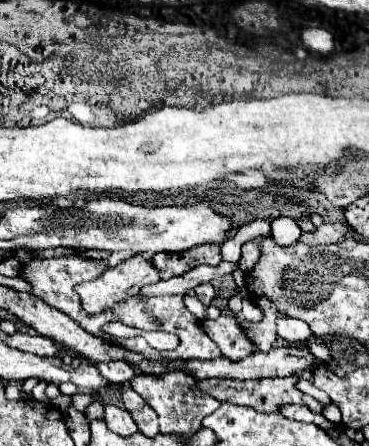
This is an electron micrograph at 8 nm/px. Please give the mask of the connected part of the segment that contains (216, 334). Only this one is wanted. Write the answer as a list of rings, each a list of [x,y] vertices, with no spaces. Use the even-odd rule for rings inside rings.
[[[221,315],[219,319],[203,319],[205,333],[217,343],[221,353],[231,361],[239,361],[257,351],[251,339],[247,339],[243,327],[233,315]]]

